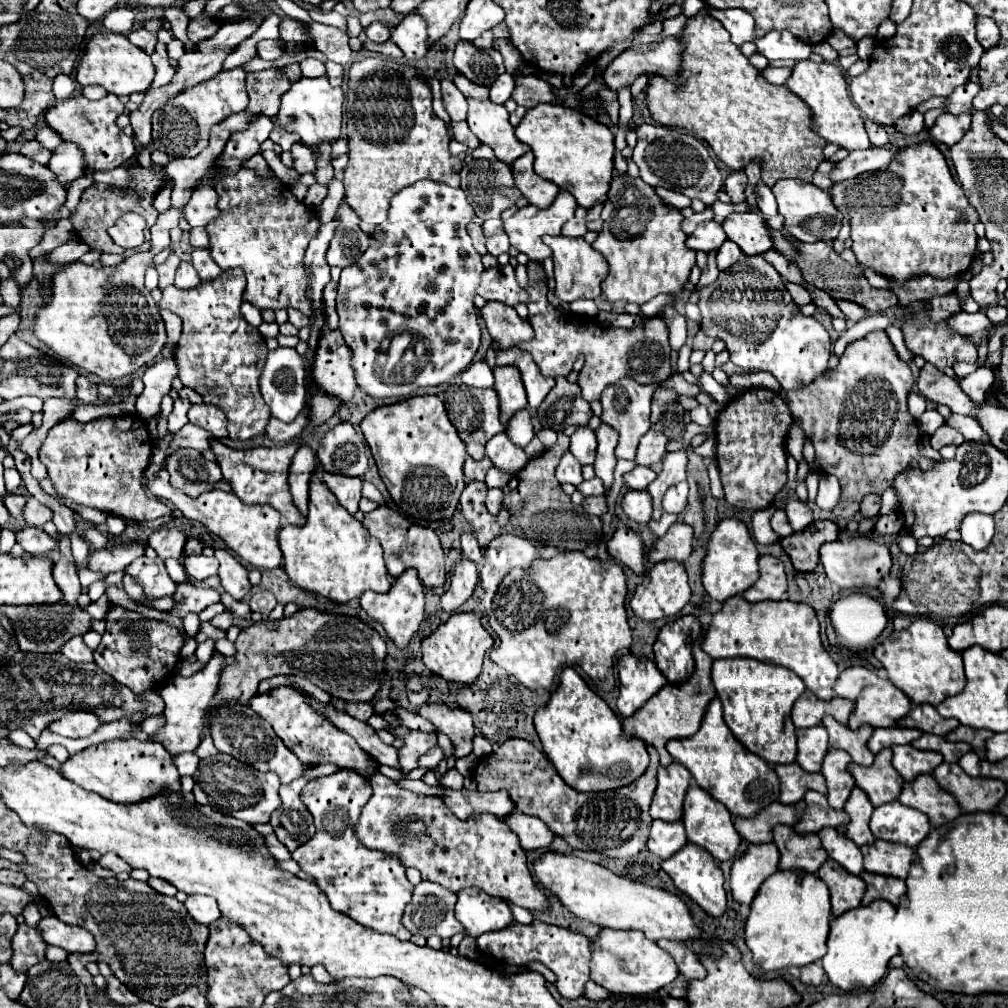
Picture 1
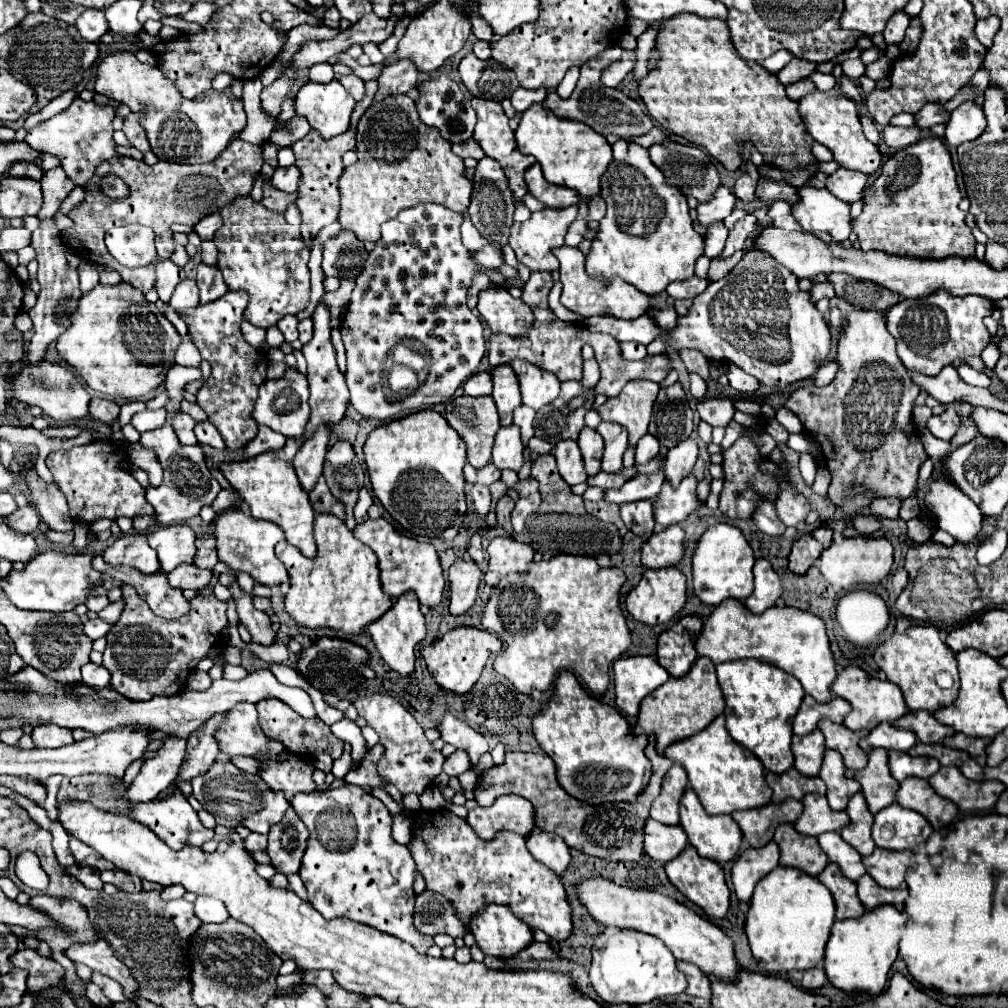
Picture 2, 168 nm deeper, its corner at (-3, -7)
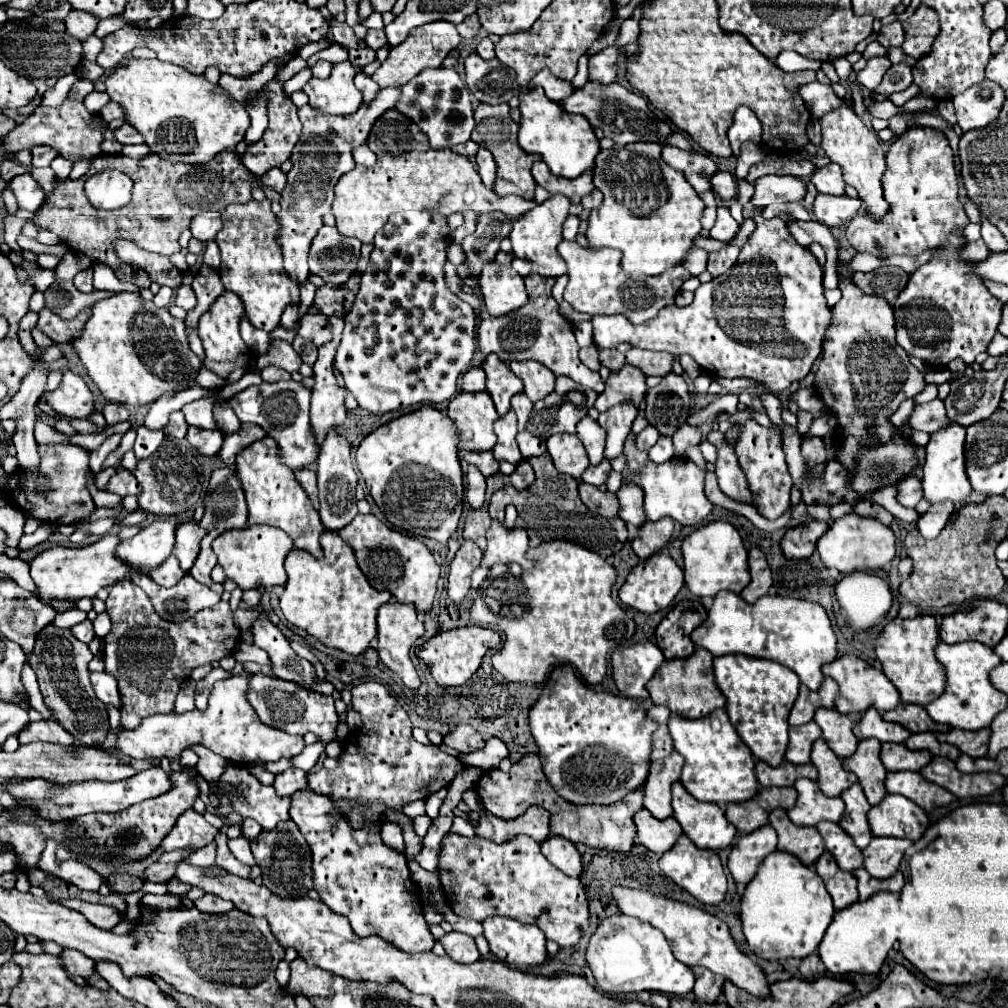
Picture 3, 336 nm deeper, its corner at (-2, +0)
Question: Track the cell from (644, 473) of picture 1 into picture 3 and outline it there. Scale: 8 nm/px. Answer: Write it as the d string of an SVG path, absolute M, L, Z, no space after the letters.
M604 459L600 465L590 465L584 473L582 473L582 481L584 483L590 483L590 485L596 485L596 487L602 487L606 483L606 477L610 473L610 463Z

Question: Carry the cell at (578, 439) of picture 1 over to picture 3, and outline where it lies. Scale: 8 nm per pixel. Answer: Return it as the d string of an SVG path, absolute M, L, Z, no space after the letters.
M588 415L582 417L578 423L578 437L586 447L590 465L598 465L604 459L604 441L606 441L606 431L598 425L598 421L590 419Z

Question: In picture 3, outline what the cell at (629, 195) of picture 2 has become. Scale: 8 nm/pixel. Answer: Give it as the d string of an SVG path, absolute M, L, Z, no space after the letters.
M630 143L630 145L614 145L608 151L600 151L594 163L594 185L602 191L602 205L590 213L590 227L586 237L590 247L612 247L624 253L622 269L624 271L640 271L646 275L660 275L670 267L676 267L684 261L684 255L692 249L692 239L702 231L700 219L706 209L700 195L694 187L688 185L682 171L672 169L662 159L662 147L658 143Z

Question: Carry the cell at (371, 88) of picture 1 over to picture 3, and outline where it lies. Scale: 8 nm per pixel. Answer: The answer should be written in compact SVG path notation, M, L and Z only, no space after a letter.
M390 109L388 113L384 113L372 127L372 133L368 137L368 147L372 151L376 151L378 161L372 169L366 169L364 165L356 165L354 171L346 173L340 177L338 185L334 187L334 203L332 203L332 215L336 219L336 229L346 235L346 237L356 237L362 243L372 243L374 235L384 227L384 223L388 221L388 217L392 213L398 211L408 211L408 209L448 209L450 213L462 213L462 211L476 211L476 213L494 213L500 211L504 213L510 221L518 219L518 215L528 213L530 209L534 209L534 205L538 205L536 201L526 201L514 195L508 197L498 197L496 193L492 193L492 189L486 189L482 185L482 179L478 177L478 171L472 167L472 163L466 157L460 157L456 153L452 153L450 149L440 149L434 151L426 139L426 135L412 123L408 121L404 115L400 115L398 111Z

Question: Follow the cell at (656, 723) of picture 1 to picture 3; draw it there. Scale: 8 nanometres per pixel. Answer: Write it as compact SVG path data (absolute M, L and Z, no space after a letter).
M696 649L686 659L670 659L654 673L654 677L646 683L646 689L652 697L654 705L666 705L672 713L678 713L688 719L700 719L710 715L714 709L724 707L724 695L716 687L712 673L712 653L706 649Z

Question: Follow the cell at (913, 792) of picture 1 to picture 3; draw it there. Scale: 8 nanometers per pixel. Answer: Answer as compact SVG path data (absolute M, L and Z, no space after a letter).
M914 771L888 773L886 791L908 797L924 811L932 811L936 807L942 807L954 801L954 795L948 789L942 789L940 785L926 781L920 773L914 773Z

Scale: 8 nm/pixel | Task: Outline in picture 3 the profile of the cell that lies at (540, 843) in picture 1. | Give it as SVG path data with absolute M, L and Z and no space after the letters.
M552 835L540 847L542 847L544 857L554 867L558 867L564 875L568 875L568 877L580 877L582 875L582 871L584 871L584 867L582 867L582 855L574 847L574 843L566 841L564 837Z

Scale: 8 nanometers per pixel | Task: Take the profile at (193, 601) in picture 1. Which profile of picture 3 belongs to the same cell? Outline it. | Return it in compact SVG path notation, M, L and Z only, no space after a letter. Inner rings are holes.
M122 579L110 589L106 609L110 609L112 629L104 637L102 657L106 673L118 681L124 703L120 711L122 727L126 729L136 729L148 715L174 711L176 693L180 691L182 681L190 677L192 669L220 661L238 647L240 631L234 625L234 613L226 601L196 613L184 623L170 623L158 617L148 595L138 585L130 579ZM134 613L138 613L138 619L134 619Z

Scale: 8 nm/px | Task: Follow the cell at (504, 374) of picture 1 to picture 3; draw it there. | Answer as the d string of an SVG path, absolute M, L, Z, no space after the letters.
M494 353L486 357L482 369L486 373L486 391L494 399L498 415L506 415L510 411L510 399L522 391L522 381L518 381L508 365L504 365Z

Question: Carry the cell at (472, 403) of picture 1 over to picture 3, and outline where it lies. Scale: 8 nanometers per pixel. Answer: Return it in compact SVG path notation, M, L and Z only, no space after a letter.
M486 391L458 393L448 405L448 417L454 421L458 437L468 435L466 439L460 439L464 451L488 451L496 445L492 425L498 419L498 413Z

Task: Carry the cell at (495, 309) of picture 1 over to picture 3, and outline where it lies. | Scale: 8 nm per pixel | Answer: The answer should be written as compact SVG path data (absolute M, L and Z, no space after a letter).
M496 261L484 265L480 287L486 303L488 315L504 315L528 301L528 293L524 287L524 279L508 265L502 267Z

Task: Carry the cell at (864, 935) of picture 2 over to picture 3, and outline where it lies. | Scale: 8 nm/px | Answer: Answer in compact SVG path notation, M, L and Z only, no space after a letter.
M874 893L866 901L856 901L850 909L836 911L832 925L818 947L818 955L832 975L878 973L888 951L898 939L898 895Z

